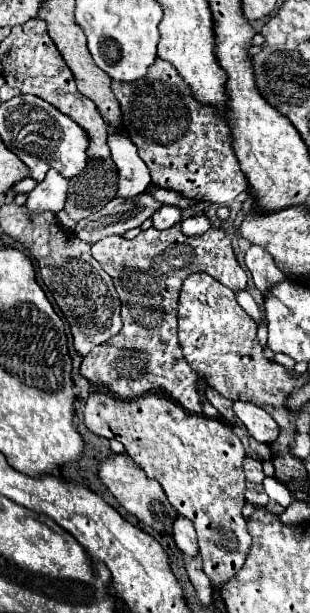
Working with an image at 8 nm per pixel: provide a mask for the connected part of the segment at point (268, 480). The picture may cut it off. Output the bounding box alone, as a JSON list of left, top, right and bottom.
[263,477,293,507]

